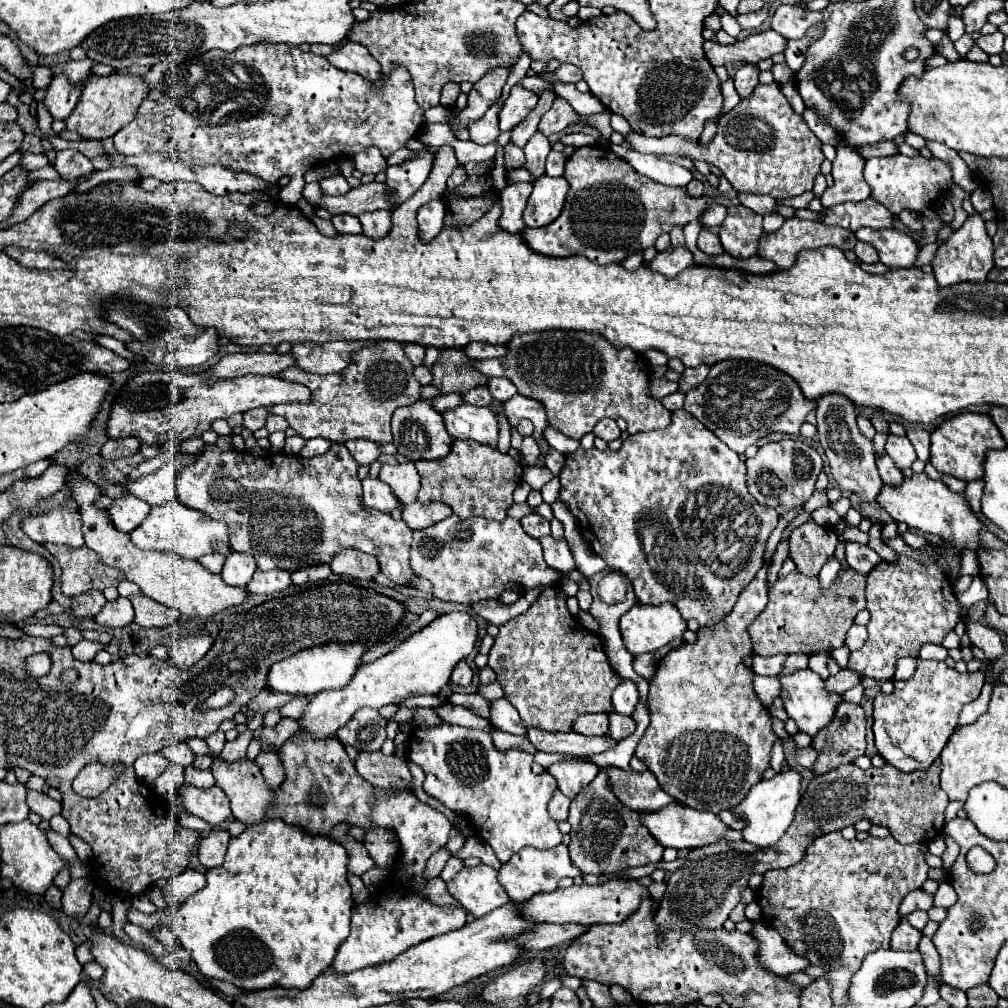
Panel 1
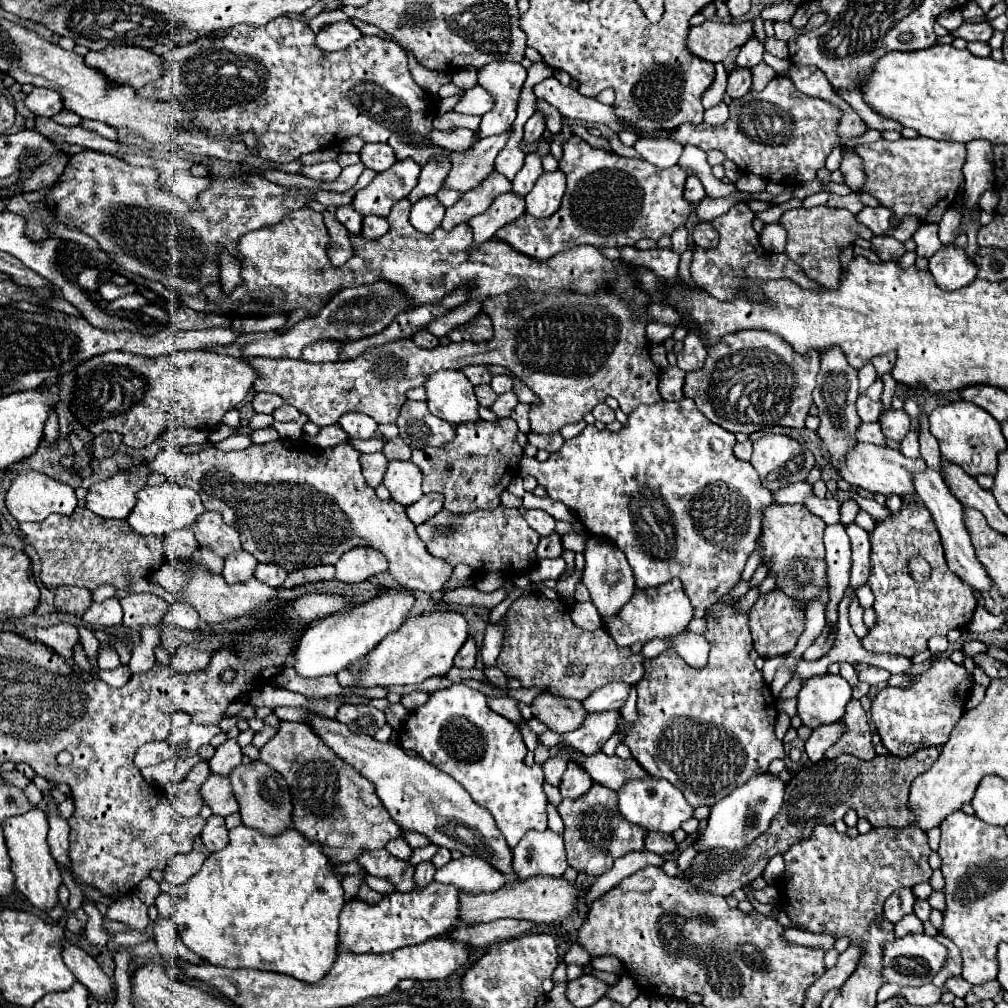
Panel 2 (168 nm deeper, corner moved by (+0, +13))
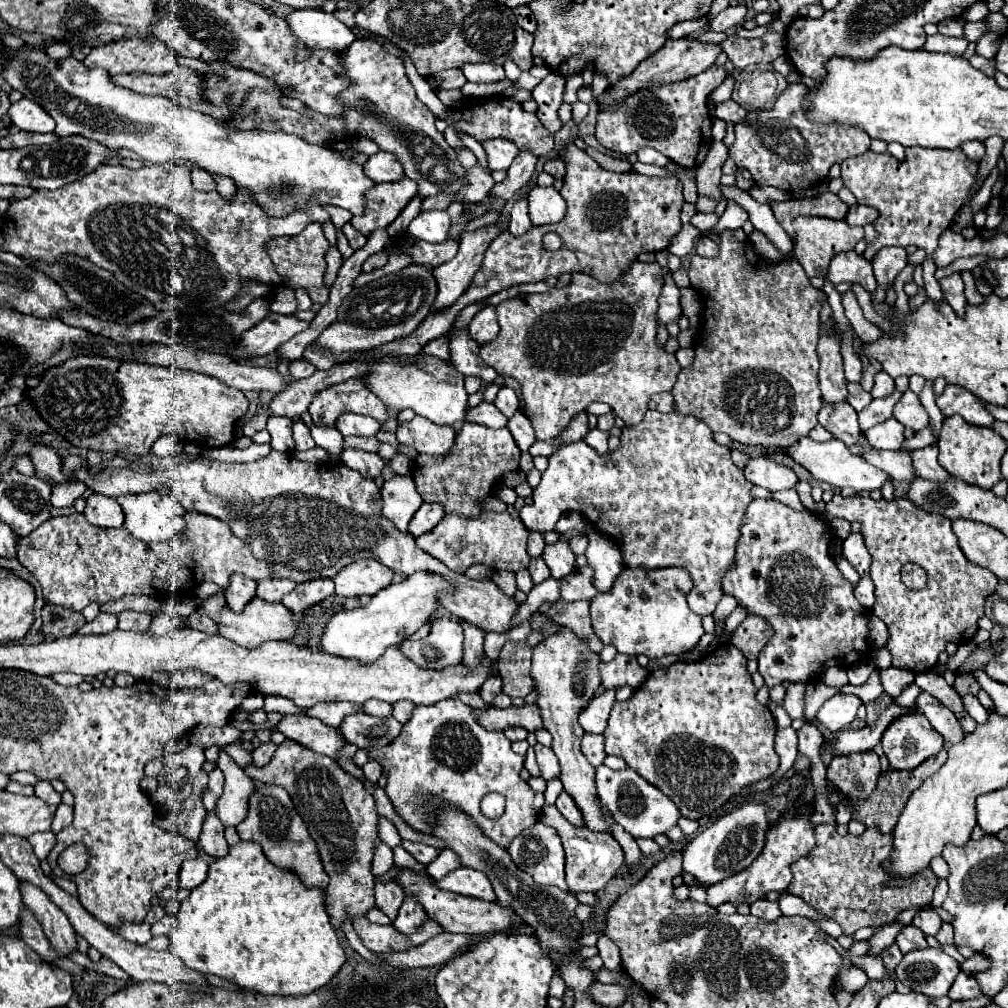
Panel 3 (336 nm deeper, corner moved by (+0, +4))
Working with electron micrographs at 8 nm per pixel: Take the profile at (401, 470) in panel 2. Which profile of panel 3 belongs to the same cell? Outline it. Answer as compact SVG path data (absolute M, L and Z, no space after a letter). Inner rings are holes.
M395 474L381 488L381 496L383 496L383 514L389 520L393 520L401 532L407 532L409 520L423 504L411 474L405 474L405 476Z

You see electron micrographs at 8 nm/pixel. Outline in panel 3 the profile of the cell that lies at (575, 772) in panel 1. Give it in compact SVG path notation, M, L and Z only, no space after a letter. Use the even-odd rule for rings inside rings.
M565 790L559 794L557 798L557 810L575 826L581 826L581 810L577 810L577 804L573 802L573 798L569 798L569 794L565 794Z

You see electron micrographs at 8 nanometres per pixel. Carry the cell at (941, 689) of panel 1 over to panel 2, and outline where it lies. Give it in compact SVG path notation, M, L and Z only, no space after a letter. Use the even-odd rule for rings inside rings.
M939 659L931 663L931 669L913 677L909 689L887 687L883 689L871 707L871 717L881 735L881 743L895 757L909 757L923 747L939 747L947 743L951 729L957 725L965 711L965 701L971 691L971 681L963 665L955 665L951 659Z

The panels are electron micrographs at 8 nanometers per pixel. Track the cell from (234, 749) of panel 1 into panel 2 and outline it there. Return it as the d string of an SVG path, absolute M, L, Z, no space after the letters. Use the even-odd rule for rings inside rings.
M227 739L221 747L217 747L215 755L209 759L211 773L217 775L229 775L239 763L241 763L241 747L237 739Z

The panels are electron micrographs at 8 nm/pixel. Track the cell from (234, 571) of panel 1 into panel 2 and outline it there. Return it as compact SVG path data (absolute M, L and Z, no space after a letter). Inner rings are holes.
M243 549L233 551L227 559L225 559L225 567L223 567L223 579L233 585L233 583L243 583L247 579L253 577L257 567L257 559L251 553L245 553Z

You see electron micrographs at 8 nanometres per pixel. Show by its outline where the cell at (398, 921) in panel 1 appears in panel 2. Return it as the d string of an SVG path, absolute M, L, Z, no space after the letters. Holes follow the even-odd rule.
M432 881L423 891L385 895L377 905L353 899L339 915L339 943L343 943L351 953L387 953L407 945L419 945L431 937L449 933L455 925L459 925L457 905L457 887L436 881Z

